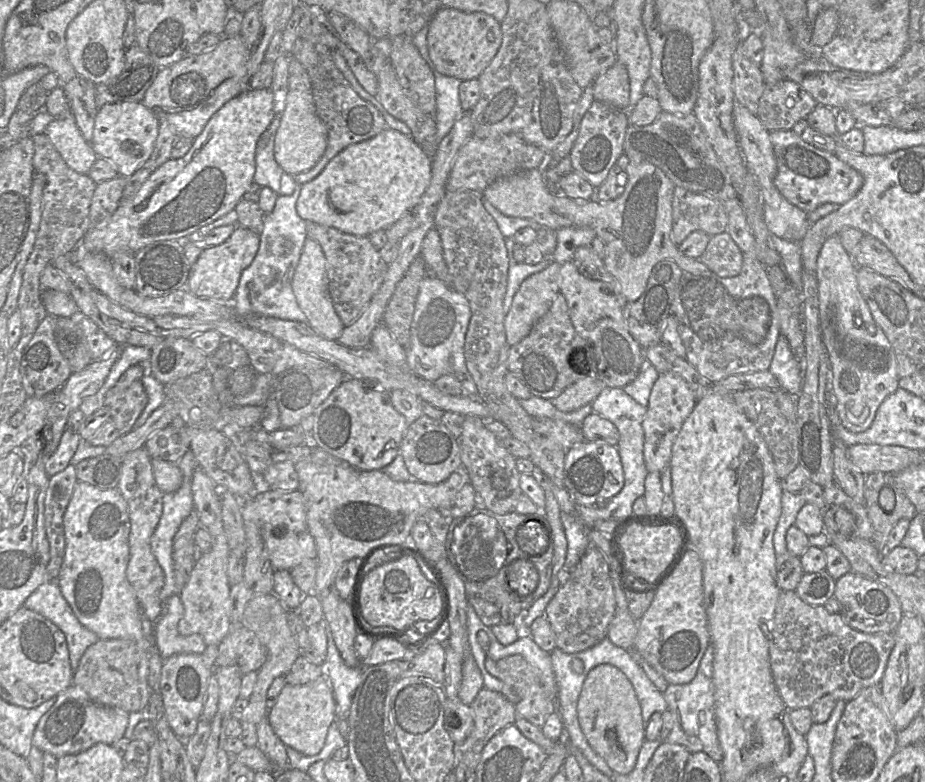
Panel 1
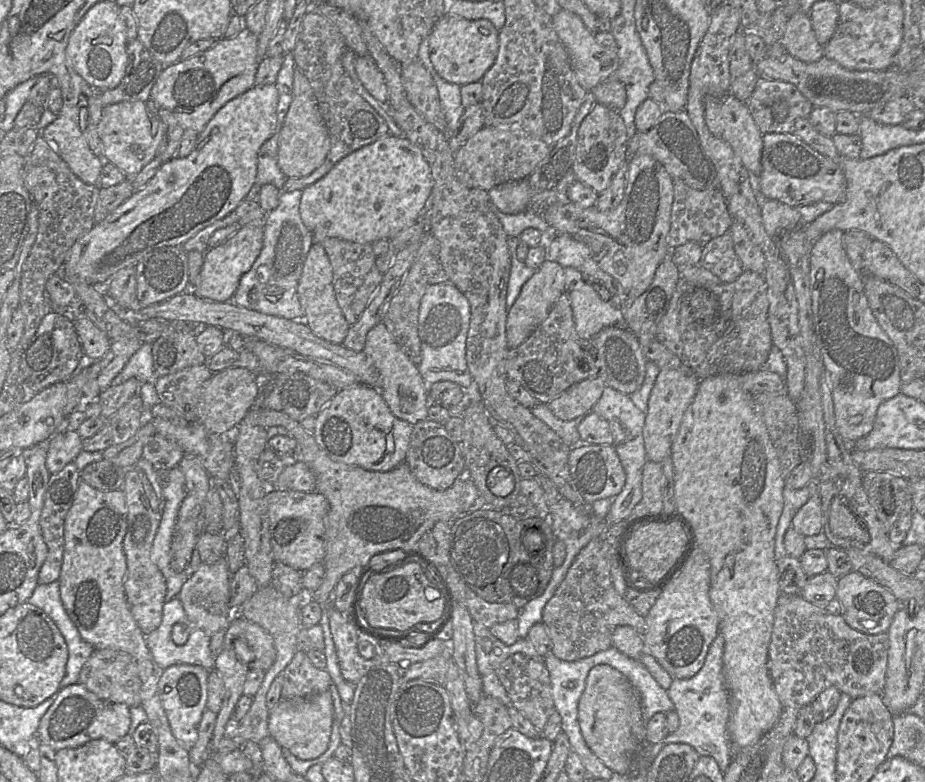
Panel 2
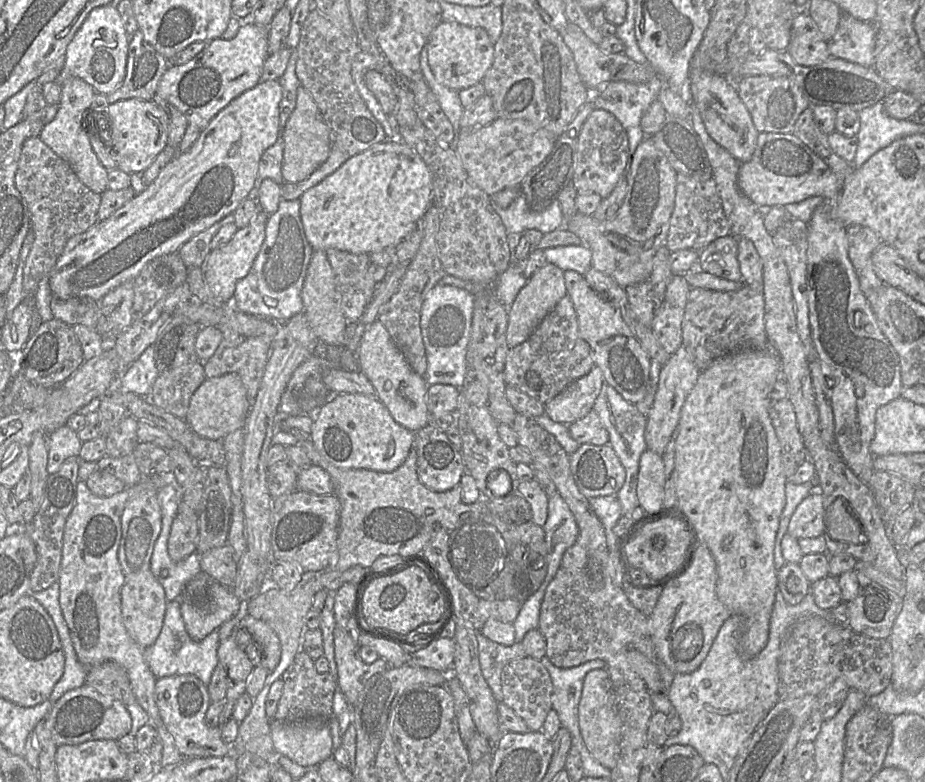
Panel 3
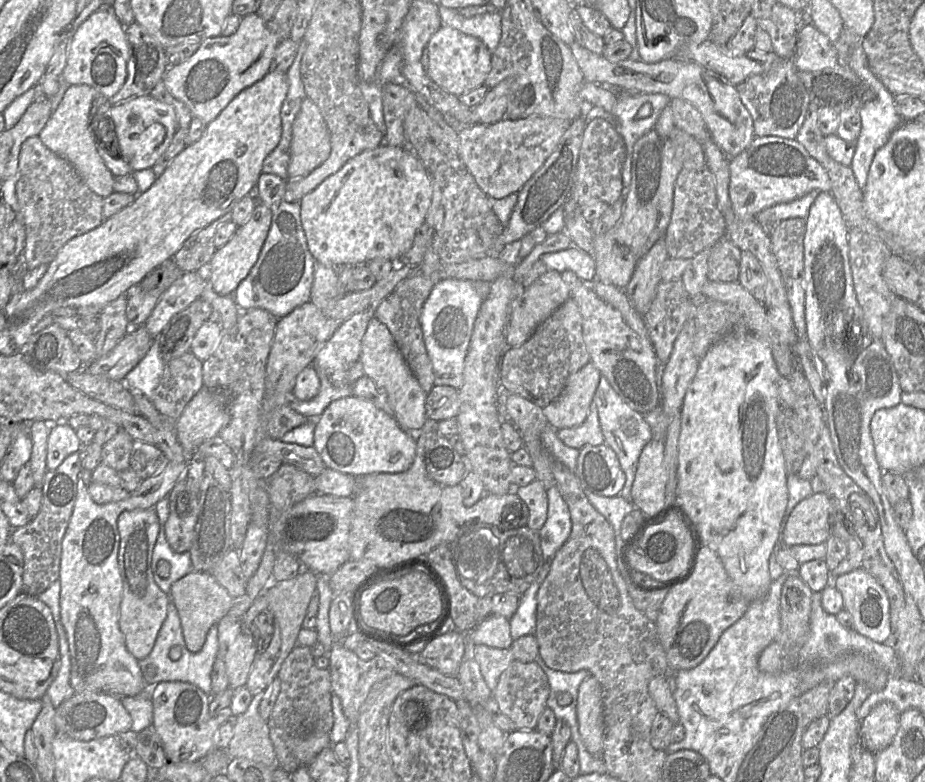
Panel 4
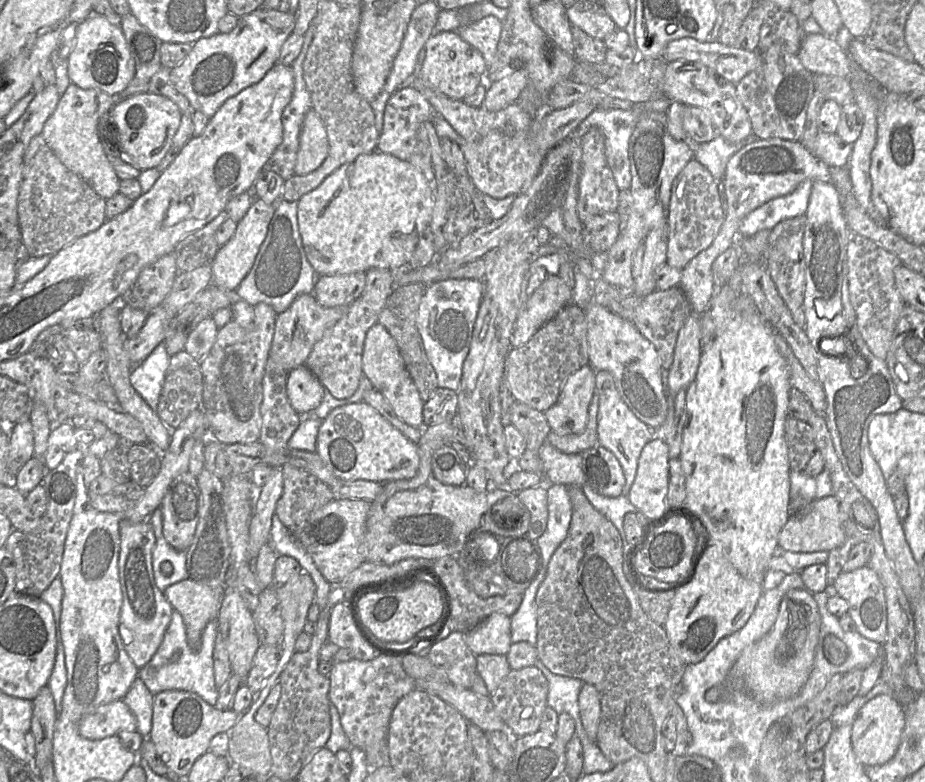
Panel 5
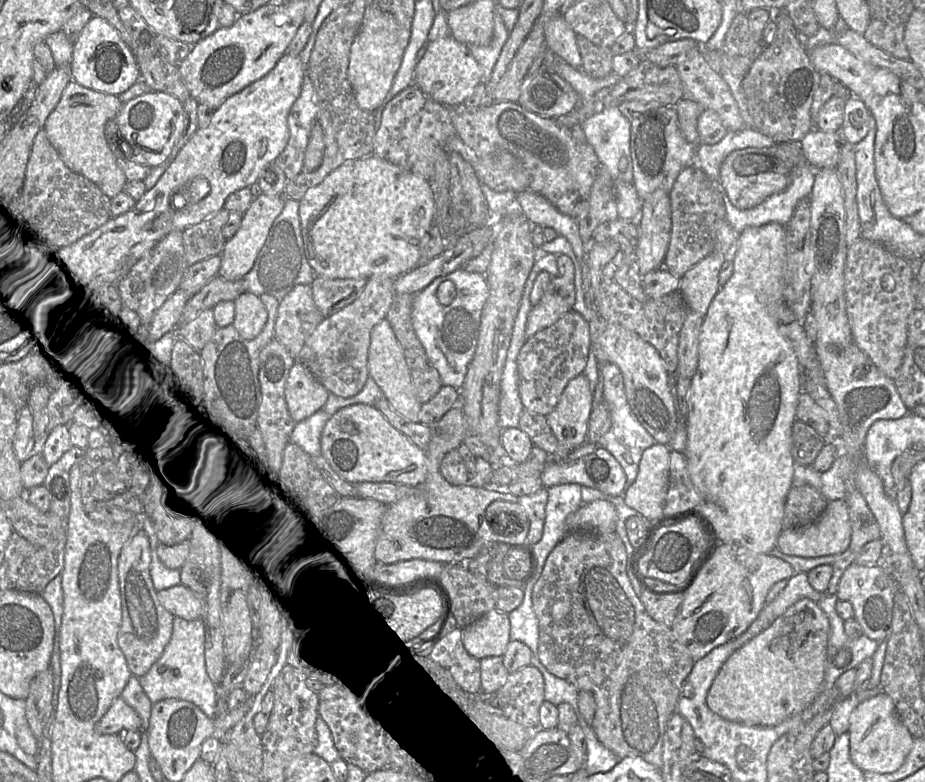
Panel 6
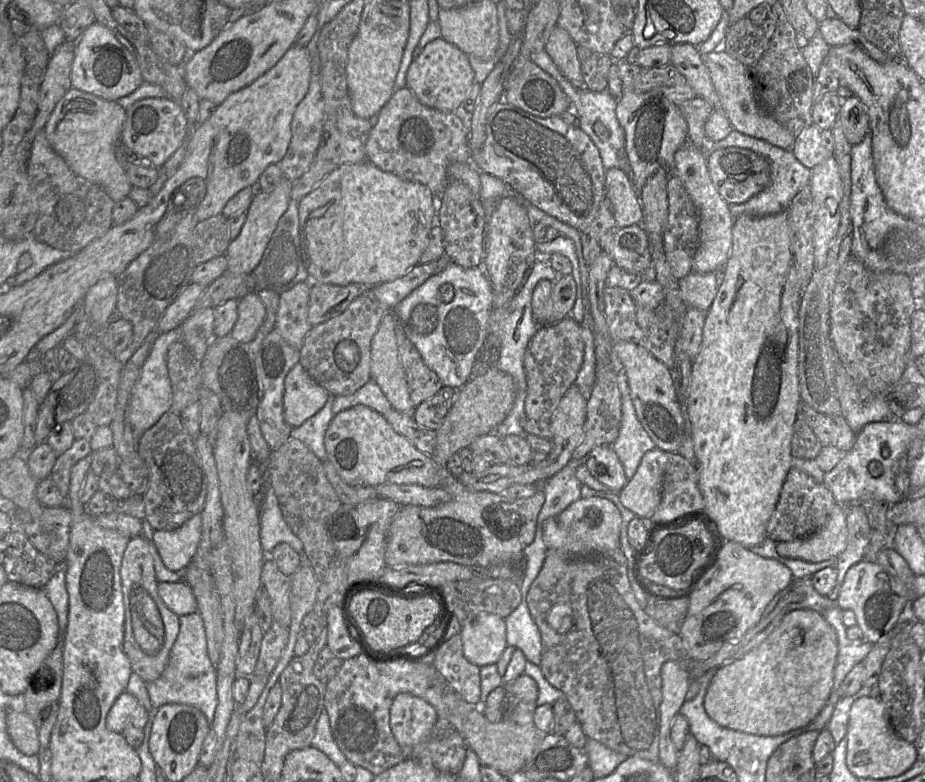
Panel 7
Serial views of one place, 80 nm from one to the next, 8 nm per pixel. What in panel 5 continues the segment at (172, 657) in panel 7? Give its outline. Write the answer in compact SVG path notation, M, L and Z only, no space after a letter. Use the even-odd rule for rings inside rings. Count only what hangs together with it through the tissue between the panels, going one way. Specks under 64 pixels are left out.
M173 610L170 623L159 648L151 660L139 669L138 678L153 696L167 690L188 691L197 694L206 703L214 706L218 698L218 688L215 685L213 670L213 651L217 632L217 621L209 622L203 630L200 648L194 651L187 643L186 627L182 616ZM174 652L180 653L177 662L170 660Z

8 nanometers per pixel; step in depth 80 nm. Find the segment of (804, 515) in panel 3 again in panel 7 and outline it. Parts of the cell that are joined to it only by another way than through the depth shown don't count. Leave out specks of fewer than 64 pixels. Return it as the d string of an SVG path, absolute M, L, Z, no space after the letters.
M836 503L824 527L814 535L793 541L777 542L780 556L818 563L837 558L847 545L847 505Z

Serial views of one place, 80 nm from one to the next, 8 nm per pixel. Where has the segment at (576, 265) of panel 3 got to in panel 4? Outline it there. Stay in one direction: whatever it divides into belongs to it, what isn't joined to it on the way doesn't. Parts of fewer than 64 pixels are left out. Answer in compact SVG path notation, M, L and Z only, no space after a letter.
M573 245L565 250L546 253L540 259L548 270L555 270L559 273L571 270L588 284L593 284L596 279L594 258Z

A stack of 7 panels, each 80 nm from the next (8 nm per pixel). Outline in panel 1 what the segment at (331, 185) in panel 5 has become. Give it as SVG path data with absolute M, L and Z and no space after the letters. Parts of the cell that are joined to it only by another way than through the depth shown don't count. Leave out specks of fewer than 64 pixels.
M385 128L376 136L343 149L316 178L303 184L296 201L296 211L305 221L367 237L375 231L386 230L405 213L413 212L430 183L431 164L431 159L412 137Z

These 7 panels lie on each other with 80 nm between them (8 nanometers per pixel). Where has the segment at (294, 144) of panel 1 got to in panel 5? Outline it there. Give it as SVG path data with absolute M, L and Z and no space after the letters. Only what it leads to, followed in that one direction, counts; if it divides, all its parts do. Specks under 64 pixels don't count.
M311 108L305 115L294 168L295 175L307 175L318 169L329 152L325 126L318 113Z

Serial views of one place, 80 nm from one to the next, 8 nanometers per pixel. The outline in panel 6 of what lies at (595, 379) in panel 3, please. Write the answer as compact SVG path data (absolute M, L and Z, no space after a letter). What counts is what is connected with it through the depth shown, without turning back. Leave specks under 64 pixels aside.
M580 374L566 385L558 404L546 416L552 434L571 452L587 441L593 394L588 379Z

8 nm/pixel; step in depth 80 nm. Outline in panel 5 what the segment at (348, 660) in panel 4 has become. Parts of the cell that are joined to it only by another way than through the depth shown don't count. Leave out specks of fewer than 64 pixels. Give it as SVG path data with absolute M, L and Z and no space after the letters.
M377 653L368 661L352 658L333 664L328 677L328 699L337 708L351 746L365 751L372 739L386 739L388 745L388 728L393 709L402 697L416 688L415 679L406 674L401 659Z

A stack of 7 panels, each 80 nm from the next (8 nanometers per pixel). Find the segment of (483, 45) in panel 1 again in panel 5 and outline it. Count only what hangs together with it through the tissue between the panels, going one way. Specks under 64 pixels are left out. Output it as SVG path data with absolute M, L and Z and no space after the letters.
M435 31L425 44L426 55L417 76L446 96L462 100L486 82L487 65L482 54L464 41L457 31Z

